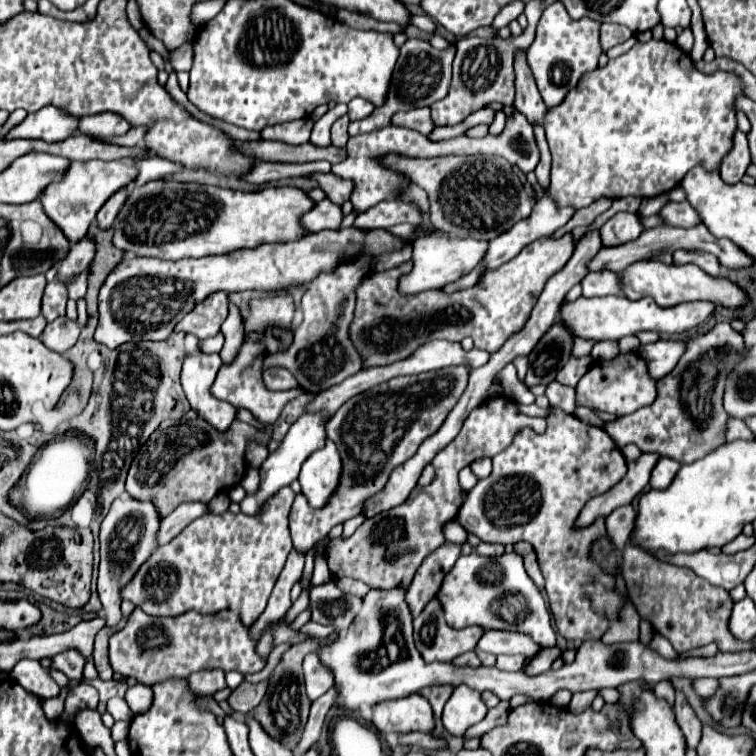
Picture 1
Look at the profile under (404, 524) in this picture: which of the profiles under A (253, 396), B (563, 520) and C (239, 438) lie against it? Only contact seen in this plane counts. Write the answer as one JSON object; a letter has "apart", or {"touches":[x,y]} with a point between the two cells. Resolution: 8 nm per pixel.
{"A":"apart","B":{"touches":[518,433]},"C":"apart"}

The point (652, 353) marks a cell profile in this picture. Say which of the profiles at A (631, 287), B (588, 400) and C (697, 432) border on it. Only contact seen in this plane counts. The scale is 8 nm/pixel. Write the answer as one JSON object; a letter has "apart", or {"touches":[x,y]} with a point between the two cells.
{"A":"apart","B":{"touches":[646,366]},"C":{"touches":[676,363]}}

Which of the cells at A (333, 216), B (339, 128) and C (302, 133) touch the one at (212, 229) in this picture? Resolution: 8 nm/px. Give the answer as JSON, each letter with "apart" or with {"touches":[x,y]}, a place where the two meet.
{"A":{"touches":[305,214]},"B":"apart","C":"apart"}

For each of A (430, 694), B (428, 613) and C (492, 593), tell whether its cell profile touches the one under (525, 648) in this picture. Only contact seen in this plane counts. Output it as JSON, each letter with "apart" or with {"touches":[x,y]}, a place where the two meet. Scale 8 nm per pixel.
{"A":"apart","B":{"touches":[478,639]},"C":{"touches":[516,632]}}

